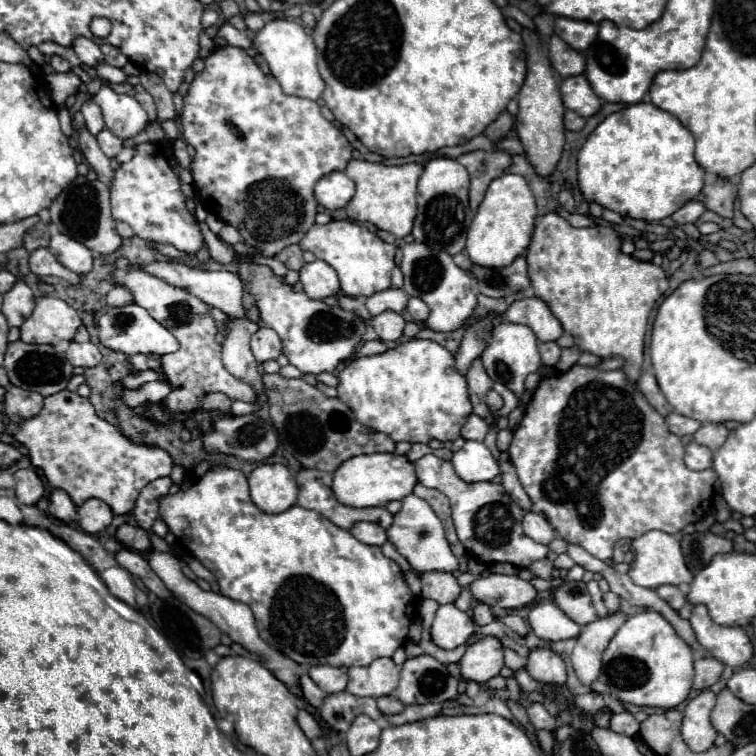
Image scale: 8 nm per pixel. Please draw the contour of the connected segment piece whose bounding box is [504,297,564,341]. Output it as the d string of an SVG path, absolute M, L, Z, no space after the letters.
M538 297L514 301L506 309L504 319L510 323L528 325L540 341L556 341L564 333L560 321L552 315L548 305Z

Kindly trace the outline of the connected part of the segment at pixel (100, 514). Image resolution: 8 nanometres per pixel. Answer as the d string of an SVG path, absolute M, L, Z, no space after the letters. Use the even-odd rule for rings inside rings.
M88 499L84 505L78 507L78 517L80 517L80 527L86 531L86 533L100 533L104 531L112 519L114 519L114 513L112 509L100 501L100 499Z

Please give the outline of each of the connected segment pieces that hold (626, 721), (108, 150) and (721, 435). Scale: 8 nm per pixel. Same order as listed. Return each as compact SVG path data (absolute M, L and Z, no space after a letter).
M628 711L618 713L618 715L612 715L612 719L610 719L610 729L616 731L616 733L620 733L620 735L636 737L638 735L638 727L640 727L640 723Z
M102 129L102 131L96 135L96 139L98 139L98 143L100 143L100 149L102 149L108 157L116 157L118 151L122 149L122 141L120 141L116 135L112 135L112 131L108 131L108 129Z
M704 423L694 433L694 441L712 451L718 451L722 447L722 443L726 441L726 437L728 437L728 429L722 423Z

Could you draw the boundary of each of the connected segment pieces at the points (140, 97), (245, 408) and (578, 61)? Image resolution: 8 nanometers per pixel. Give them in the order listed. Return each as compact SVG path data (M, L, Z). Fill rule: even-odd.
M144 91L144 93L136 93L134 97L136 97L136 101L144 107L144 111L148 113L148 119L150 119L150 121L156 121L156 105L154 105L152 95L148 95L148 93Z
M232 401L232 413L234 415L248 415L260 409L260 403L244 403L244 401Z
M552 35L550 45L548 45L548 55L550 55L552 69L562 79L584 73L584 67L586 67L584 55L578 53L578 51L574 51L574 49L570 49L558 35Z

